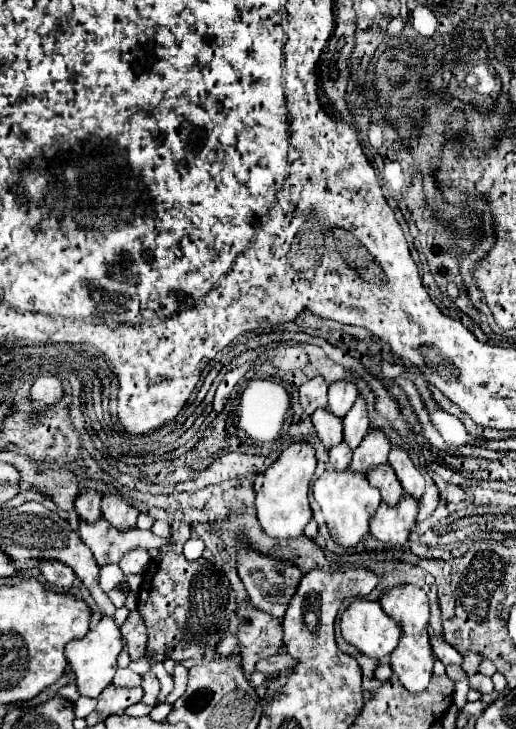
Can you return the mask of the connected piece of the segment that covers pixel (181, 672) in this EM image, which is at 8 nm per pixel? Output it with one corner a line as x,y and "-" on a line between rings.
177,664
175,666
173,681
174,688
170,694
168,694
168,698
166,698
166,704
174,704
176,702
176,698
180,698
182,694
184,694
184,690
186,690
186,680
188,680
188,670
184,668
184,666

